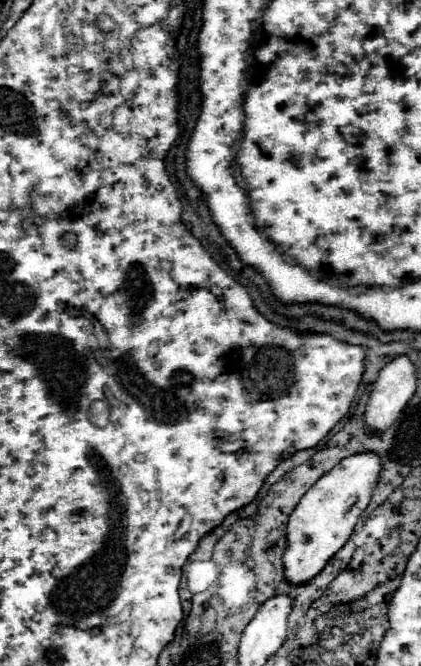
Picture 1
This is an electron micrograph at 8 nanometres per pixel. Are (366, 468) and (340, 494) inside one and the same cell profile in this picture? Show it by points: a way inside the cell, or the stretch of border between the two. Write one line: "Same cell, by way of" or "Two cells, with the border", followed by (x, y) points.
Same cell, by way of (355, 480)

